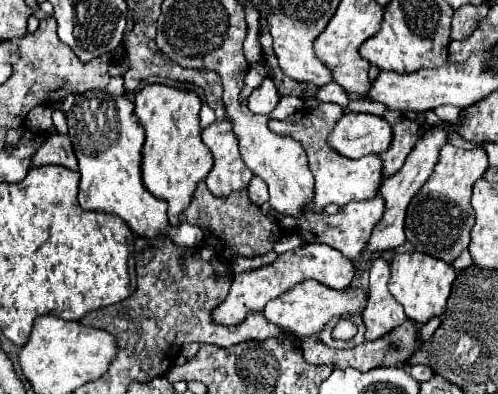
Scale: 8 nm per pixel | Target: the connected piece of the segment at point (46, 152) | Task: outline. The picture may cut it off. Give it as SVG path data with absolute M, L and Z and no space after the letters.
M51 134L39 146L37 154L33 154L31 168L45 166L45 164L59 164L59 166L65 166L69 170L77 170L77 158L75 158L75 152L73 152L67 136Z

